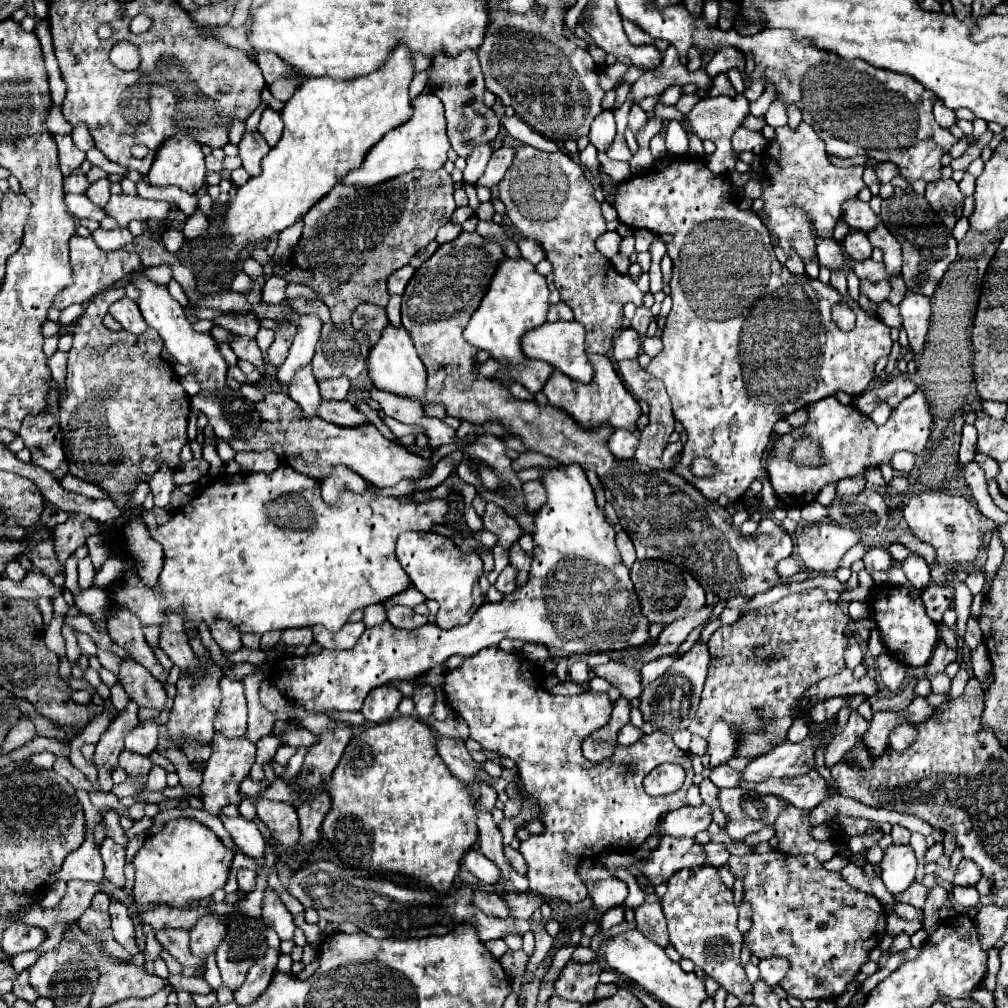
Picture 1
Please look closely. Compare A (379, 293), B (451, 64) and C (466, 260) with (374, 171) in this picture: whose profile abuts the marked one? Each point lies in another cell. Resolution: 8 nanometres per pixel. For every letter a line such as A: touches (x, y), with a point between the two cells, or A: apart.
A: touches (389, 179)
B: touches (444, 114)
C: apart

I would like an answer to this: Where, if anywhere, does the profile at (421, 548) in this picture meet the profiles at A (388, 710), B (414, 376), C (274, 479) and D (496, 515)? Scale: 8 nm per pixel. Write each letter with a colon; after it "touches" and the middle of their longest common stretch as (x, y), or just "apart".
A: apart
B: apart
C: touches (395, 554)
D: apart

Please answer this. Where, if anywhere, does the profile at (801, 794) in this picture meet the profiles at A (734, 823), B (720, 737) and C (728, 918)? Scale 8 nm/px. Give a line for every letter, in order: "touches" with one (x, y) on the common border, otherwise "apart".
A: touches (765, 794)
B: apart
C: apart

